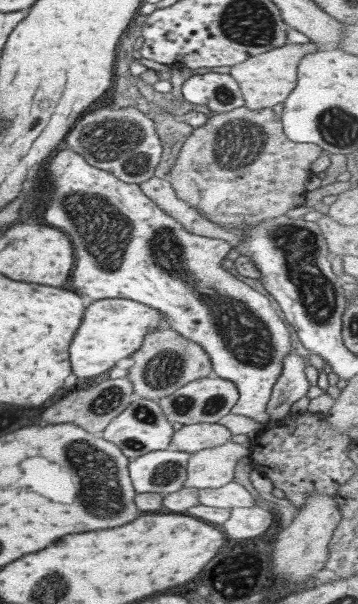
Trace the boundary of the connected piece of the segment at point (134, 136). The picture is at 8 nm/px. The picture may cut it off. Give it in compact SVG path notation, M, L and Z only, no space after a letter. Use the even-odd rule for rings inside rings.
M114 104L98 108L80 117L63 139L62 145L81 154L88 164L111 172L116 178L124 182L136 184L154 177L157 164L161 161L163 155L161 138L153 120L148 119L142 111L135 107L130 106L121 109Z

